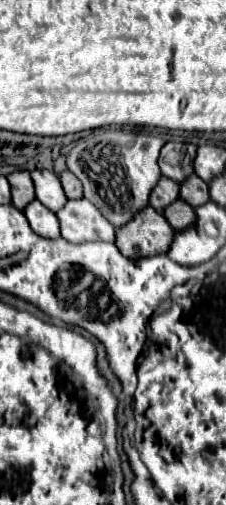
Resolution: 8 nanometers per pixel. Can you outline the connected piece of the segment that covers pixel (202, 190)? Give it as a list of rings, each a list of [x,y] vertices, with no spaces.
[[[193,173],[193,175],[189,175],[189,179],[185,179],[181,183],[179,197],[183,201],[187,201],[191,207],[199,207],[199,205],[209,201],[209,185]]]

